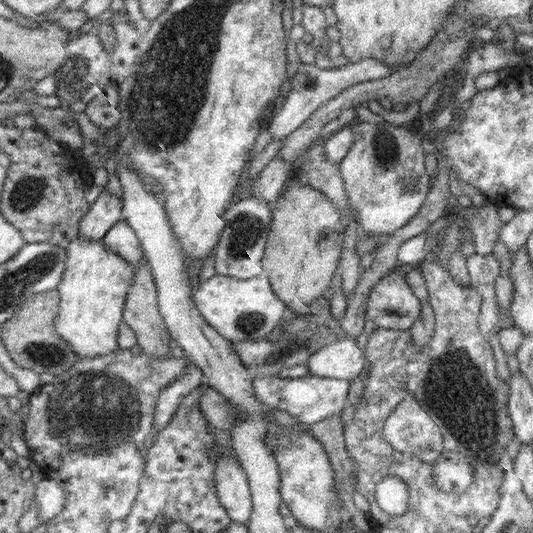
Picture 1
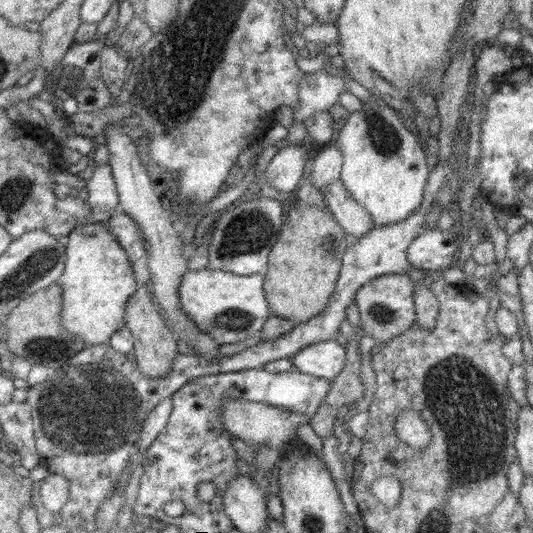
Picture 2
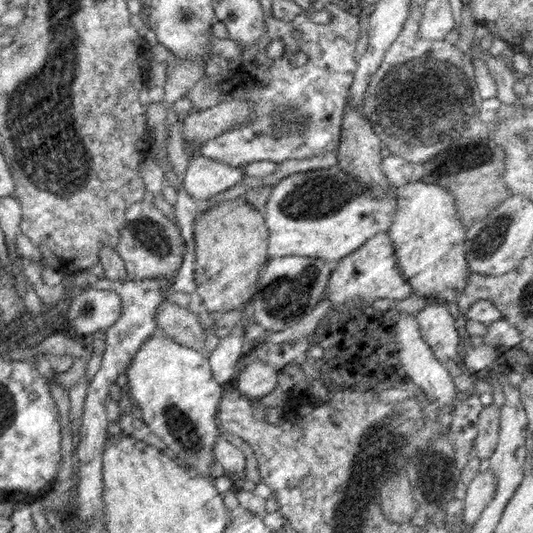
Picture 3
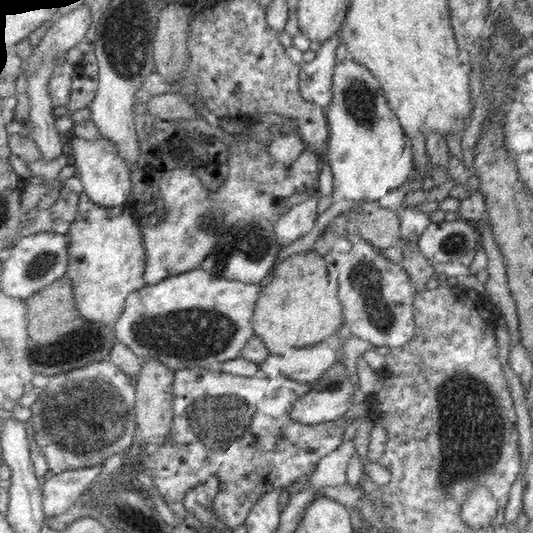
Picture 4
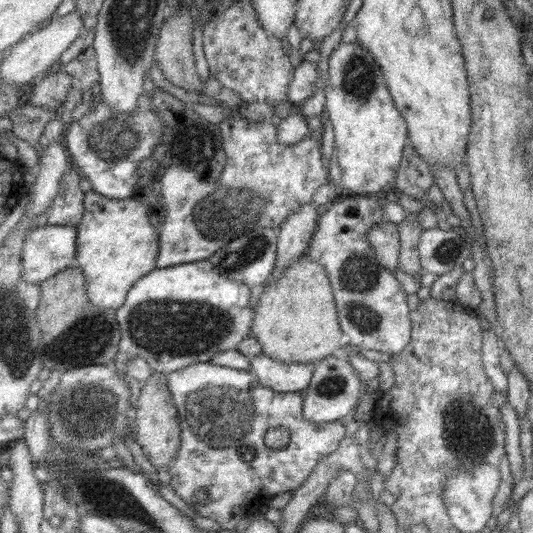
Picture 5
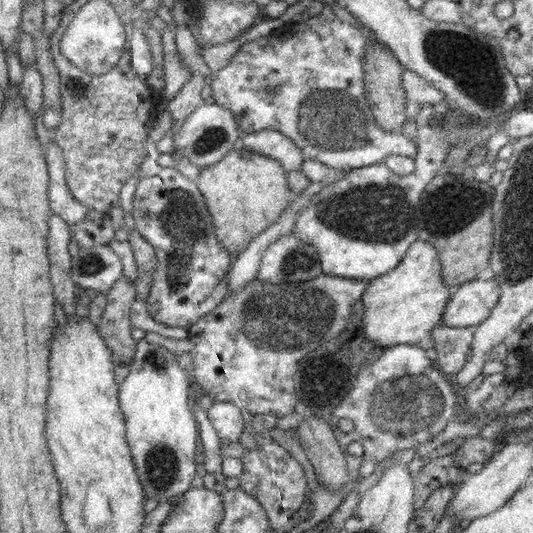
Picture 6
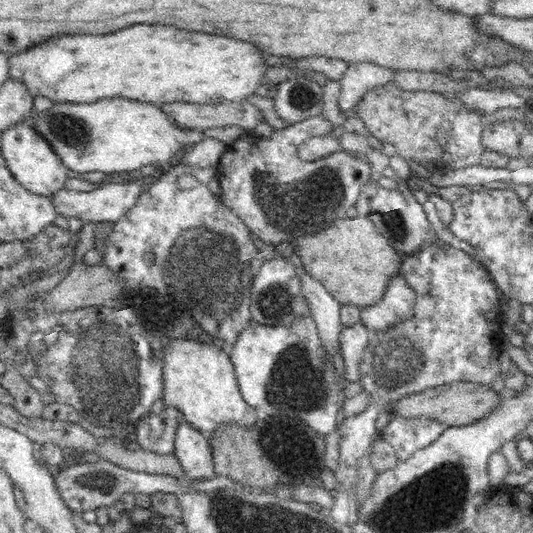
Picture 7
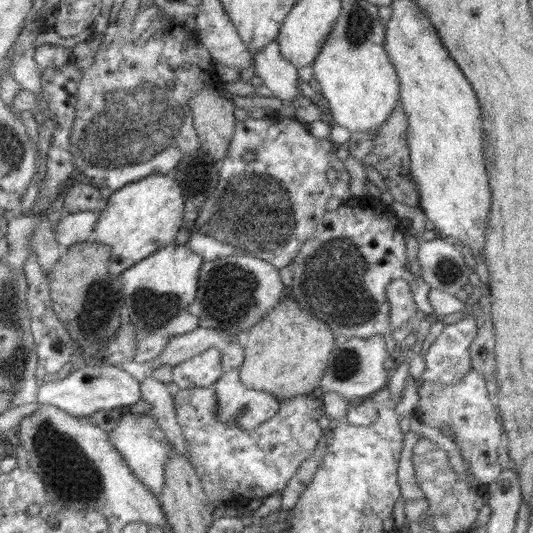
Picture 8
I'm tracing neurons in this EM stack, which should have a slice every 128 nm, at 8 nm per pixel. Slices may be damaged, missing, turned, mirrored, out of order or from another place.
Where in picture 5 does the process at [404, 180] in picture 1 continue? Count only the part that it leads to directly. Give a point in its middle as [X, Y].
[369, 134]

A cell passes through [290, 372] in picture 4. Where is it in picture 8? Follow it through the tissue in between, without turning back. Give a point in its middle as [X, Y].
[242, 407]

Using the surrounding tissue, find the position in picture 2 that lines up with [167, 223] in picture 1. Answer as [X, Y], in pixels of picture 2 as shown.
[163, 219]

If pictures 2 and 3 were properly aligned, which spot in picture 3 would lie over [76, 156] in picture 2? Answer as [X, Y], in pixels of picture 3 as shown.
[470, 350]

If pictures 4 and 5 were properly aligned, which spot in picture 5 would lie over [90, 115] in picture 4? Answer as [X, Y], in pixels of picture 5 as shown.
[94, 110]

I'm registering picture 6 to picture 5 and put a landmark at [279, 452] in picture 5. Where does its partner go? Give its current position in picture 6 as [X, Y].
[270, 74]

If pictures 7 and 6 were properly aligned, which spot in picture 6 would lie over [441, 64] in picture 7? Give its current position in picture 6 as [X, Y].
[37, 127]

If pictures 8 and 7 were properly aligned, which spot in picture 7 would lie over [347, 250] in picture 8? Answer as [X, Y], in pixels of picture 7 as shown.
[264, 187]

